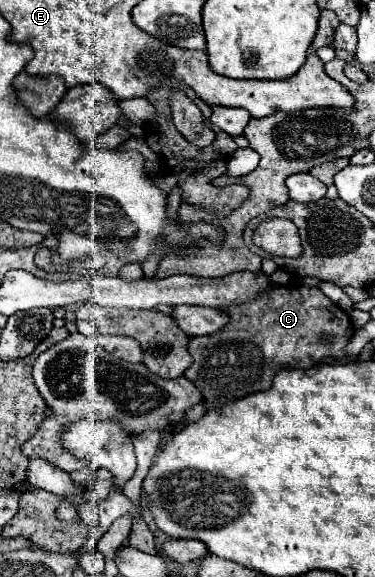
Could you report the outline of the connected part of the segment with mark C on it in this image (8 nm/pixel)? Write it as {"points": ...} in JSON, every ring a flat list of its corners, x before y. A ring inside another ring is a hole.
{"points":[[277,286,277,290,269,290,265,298,257,298,257,302,245,302,245,306,229,306,231,322,225,326,225,330,209,336,197,336,191,338,189,348,193,356,191,368,185,370,185,376,201,390,207,410,217,408,221,404,227,404,231,400,243,398,253,392,267,390,271,386,273,376,277,370,285,368,311,368,319,364,323,358,345,358,345,346,349,344,351,336,355,334,351,318,345,310,341,310,337,304,333,304,319,288,305,288,305,286],[331,334,335,346,321,346,321,336]]}

